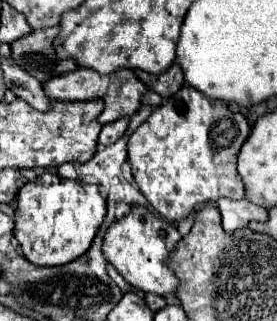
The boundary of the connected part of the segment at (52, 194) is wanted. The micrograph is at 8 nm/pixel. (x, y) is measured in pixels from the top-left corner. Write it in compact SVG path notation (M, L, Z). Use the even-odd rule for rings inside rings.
M42 173L36 181L28 181L16 197L16 229L22 253L28 261L38 267L66 265L76 257L82 257L92 239L96 237L100 225L106 217L106 199L100 187L94 183L84 183L80 179L70 181L60 175Z

